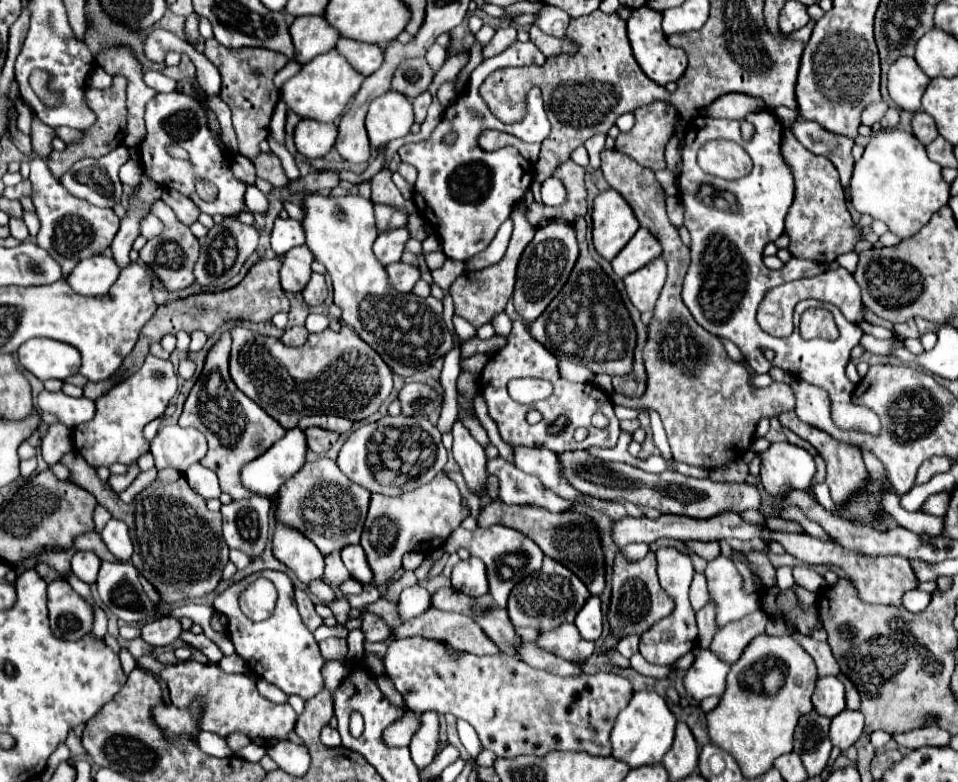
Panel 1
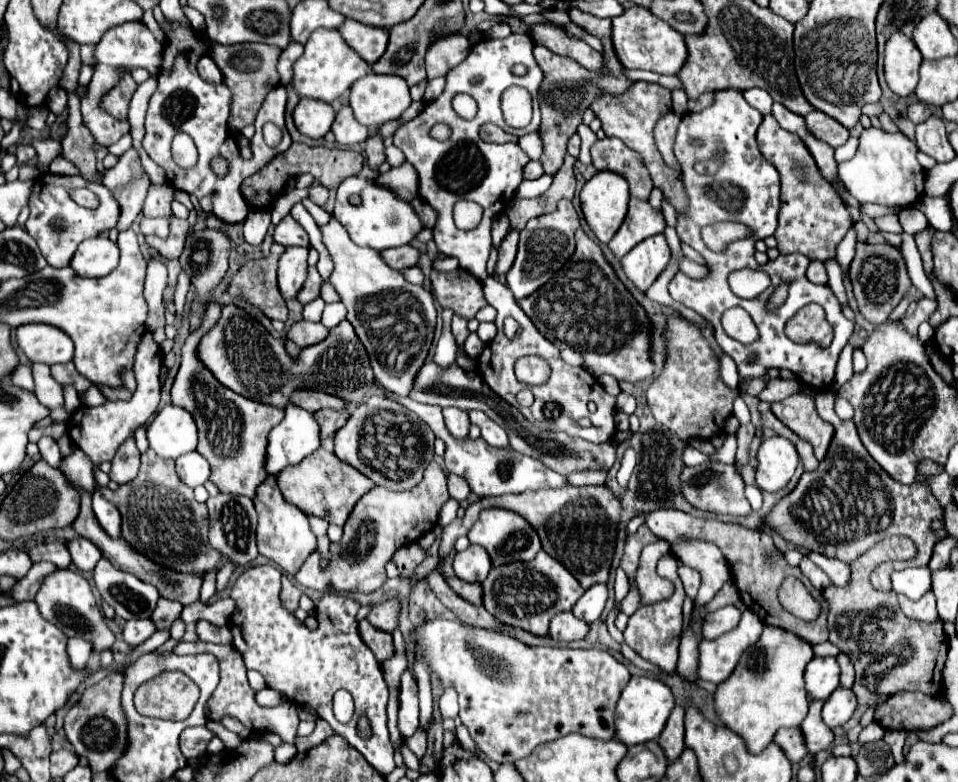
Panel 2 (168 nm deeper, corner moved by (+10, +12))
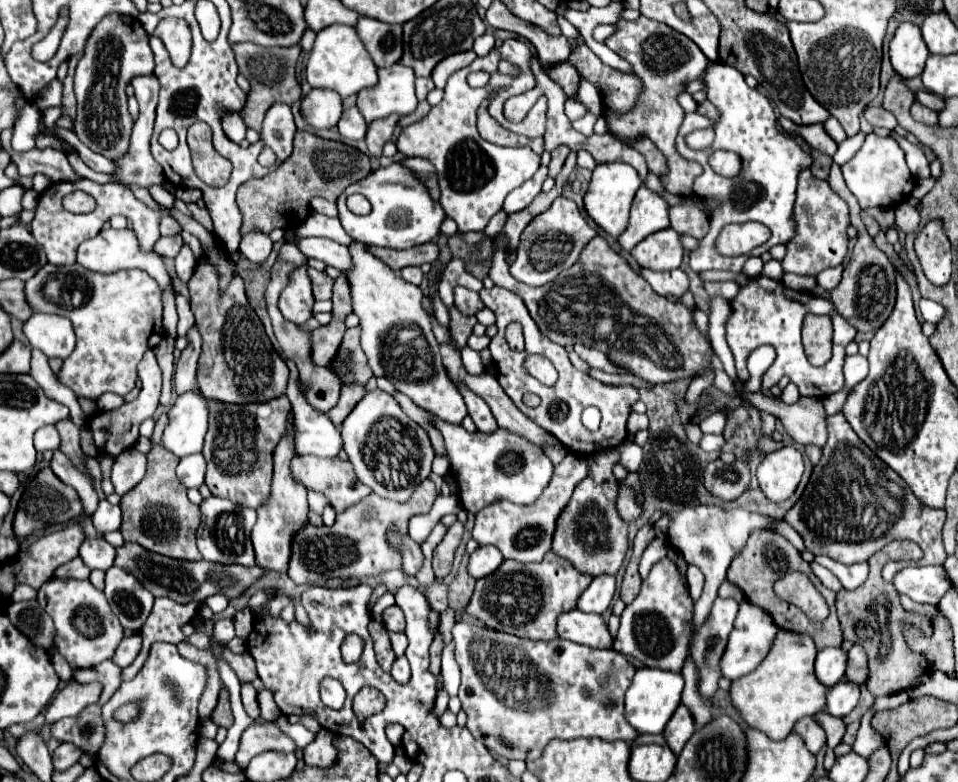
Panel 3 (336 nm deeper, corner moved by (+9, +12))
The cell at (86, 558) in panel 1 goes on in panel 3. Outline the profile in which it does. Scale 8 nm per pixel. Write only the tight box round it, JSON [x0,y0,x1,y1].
[80,538,116,570]

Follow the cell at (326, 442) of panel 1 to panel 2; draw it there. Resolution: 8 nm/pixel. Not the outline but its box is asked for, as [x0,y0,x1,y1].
[313,408,347,440]

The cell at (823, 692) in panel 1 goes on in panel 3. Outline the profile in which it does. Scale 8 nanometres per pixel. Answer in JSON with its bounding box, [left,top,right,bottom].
[816,648,846,688]

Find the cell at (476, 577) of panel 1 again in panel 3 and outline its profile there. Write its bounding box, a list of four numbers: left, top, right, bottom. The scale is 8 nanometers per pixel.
[468,546,504,578]

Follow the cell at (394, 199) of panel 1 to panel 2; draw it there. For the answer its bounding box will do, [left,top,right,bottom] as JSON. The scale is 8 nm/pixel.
[365,134,385,170]

